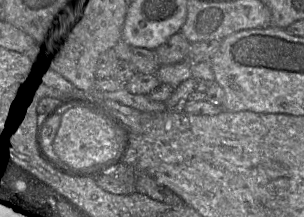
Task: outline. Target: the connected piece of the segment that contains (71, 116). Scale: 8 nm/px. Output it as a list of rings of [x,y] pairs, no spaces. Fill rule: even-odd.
[[[84,108],[67,110],[62,116],[57,135],[54,138],[54,151],[61,161],[77,170],[87,170],[111,162],[119,157],[123,139],[100,115]]]

